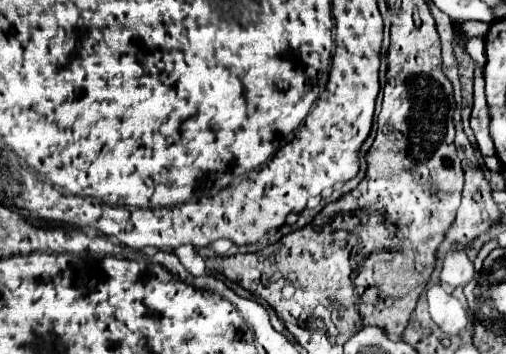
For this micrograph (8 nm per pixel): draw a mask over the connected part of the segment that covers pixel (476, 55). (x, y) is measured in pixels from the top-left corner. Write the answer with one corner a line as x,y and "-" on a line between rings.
470,39
470,43
466,43
466,51
470,53
470,57
474,59
474,63
476,63
478,67
484,67
484,63
486,63
484,39

